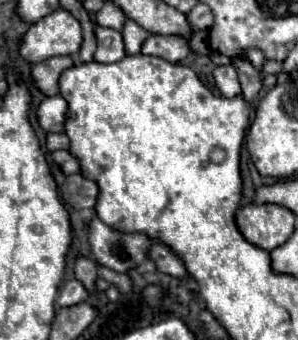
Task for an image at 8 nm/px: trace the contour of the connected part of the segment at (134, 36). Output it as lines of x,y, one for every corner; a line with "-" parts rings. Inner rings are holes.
127,20
127,22
123,24
121,34
123,34
123,42
125,42
127,54
139,54
141,44
145,42
145,30
143,30
137,22

